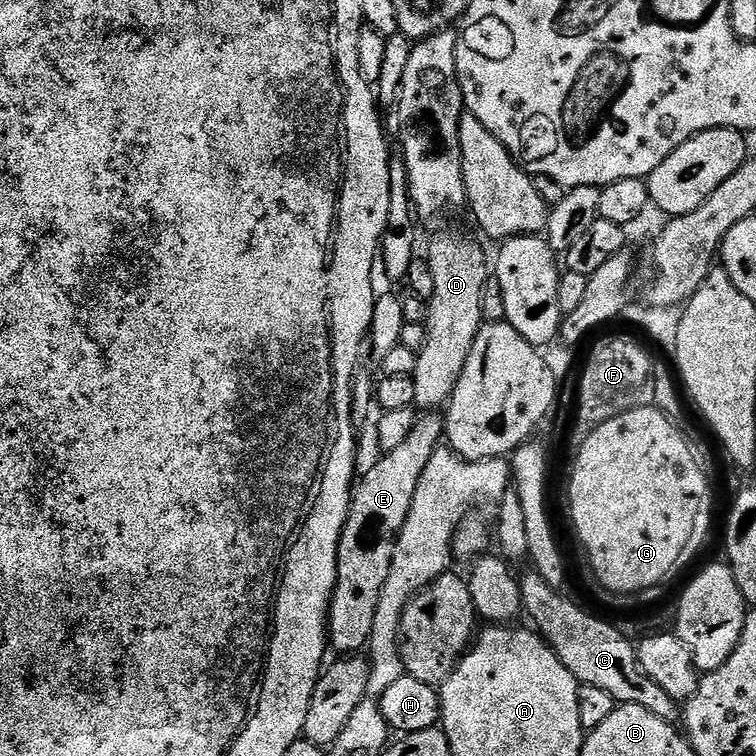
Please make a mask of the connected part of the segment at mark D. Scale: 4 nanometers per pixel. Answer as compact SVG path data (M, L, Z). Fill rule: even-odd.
M452 236L434 241L428 248L426 259L430 274L434 274L434 294L428 301L428 333L416 357L412 381L416 391L415 407L436 410L452 399L452 391L466 366L466 358L470 358L474 338L480 325L485 323L482 302L484 285L490 277L490 264L484 261L482 249L471 248L466 241L455 240Z

